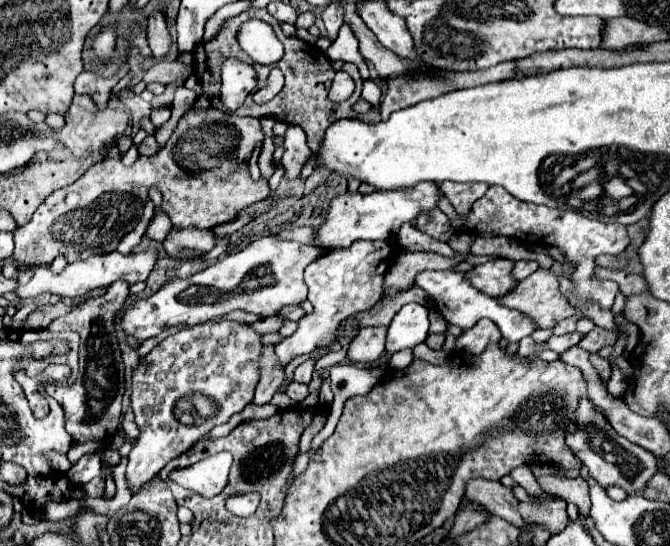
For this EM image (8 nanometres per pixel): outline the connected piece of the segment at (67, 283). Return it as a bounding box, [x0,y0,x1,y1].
[14,249,156,299]

